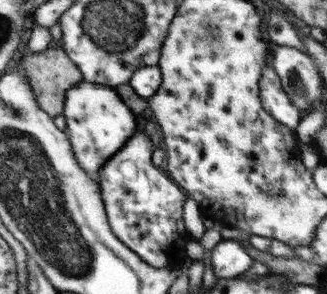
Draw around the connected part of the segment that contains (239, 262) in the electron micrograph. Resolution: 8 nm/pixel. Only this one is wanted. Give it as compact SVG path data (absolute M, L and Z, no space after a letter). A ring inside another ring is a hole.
M220 239L210 251L210 266L215 278L232 278L244 273L250 265L251 256L234 239Z

